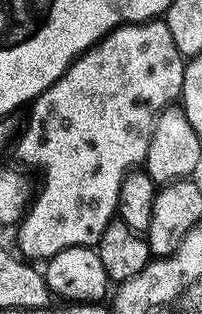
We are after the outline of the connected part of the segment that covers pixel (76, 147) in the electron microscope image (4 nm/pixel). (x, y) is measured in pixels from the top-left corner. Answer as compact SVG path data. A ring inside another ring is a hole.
M149 22L146 24L126 24L111 32L100 41L99 45L84 53L80 59L76 60L68 67L68 73L58 81L48 92L43 92L38 99L31 105L32 121L28 124L28 130L20 140L20 145L16 148L16 156L28 168L37 168L44 175L44 189L39 189L30 211L19 225L20 232L20 252L19 255L25 261L49 262L63 251L70 250L72 247L96 248L108 235L113 227L112 219L115 221L118 216L120 206L120 195L123 192L124 180L129 173L139 169L148 159L148 151L151 148L152 133L156 128L156 121L169 106L175 105L181 99L184 91L184 69L186 58L178 50L178 42L174 40L174 34L168 29L167 23Z

